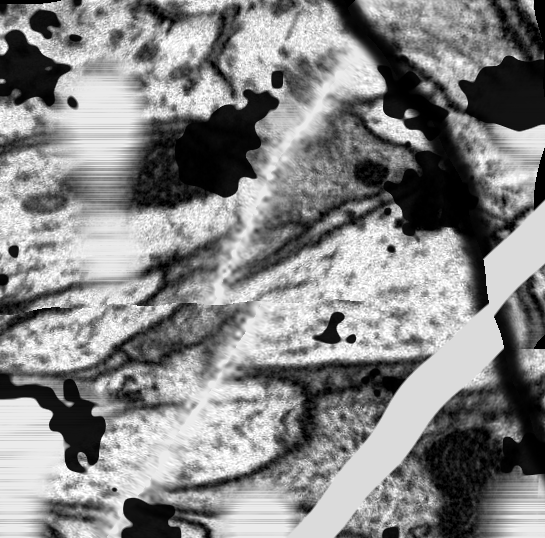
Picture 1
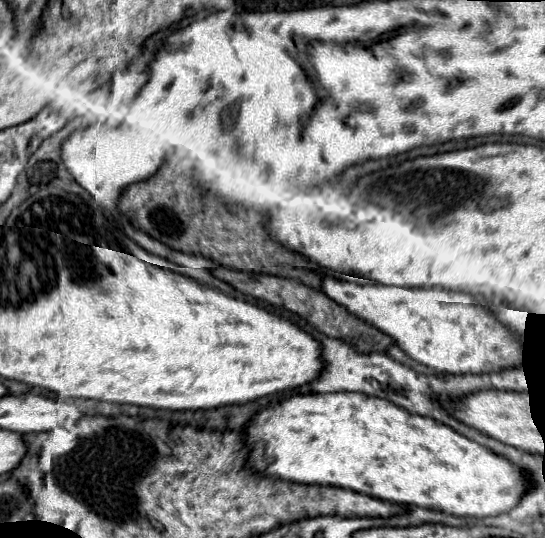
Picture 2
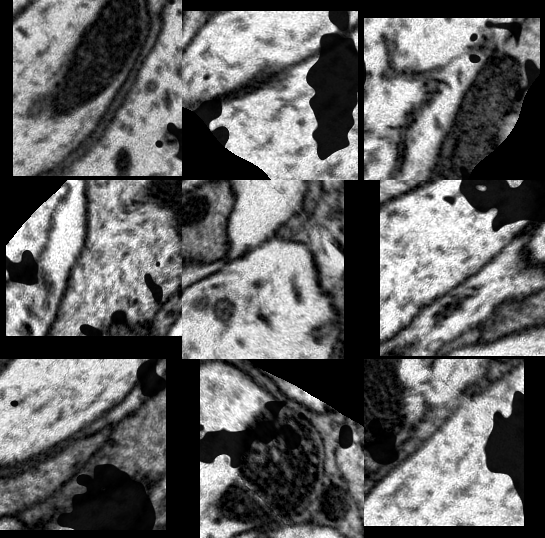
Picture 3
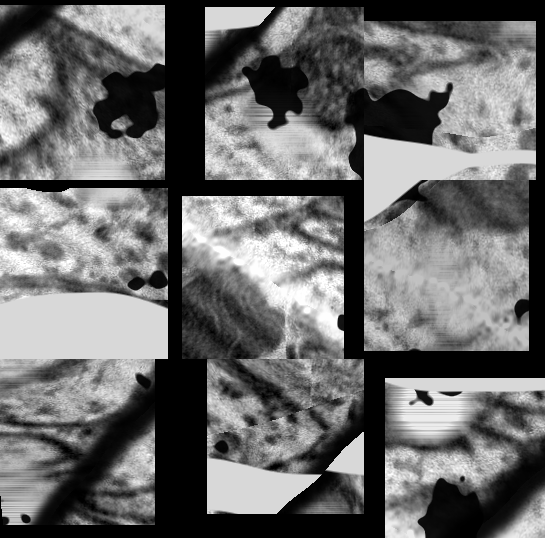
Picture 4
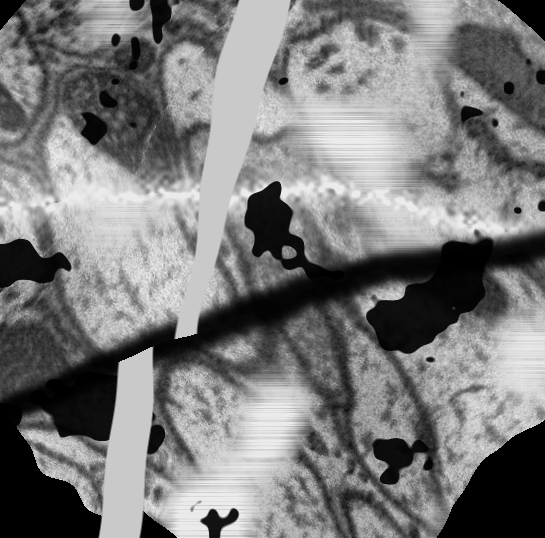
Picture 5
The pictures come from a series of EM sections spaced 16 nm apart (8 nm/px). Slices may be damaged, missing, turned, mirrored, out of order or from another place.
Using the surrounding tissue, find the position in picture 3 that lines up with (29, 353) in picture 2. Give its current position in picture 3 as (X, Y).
(204, 406)

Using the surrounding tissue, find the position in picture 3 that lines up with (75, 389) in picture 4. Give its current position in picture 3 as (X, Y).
(246, 52)

